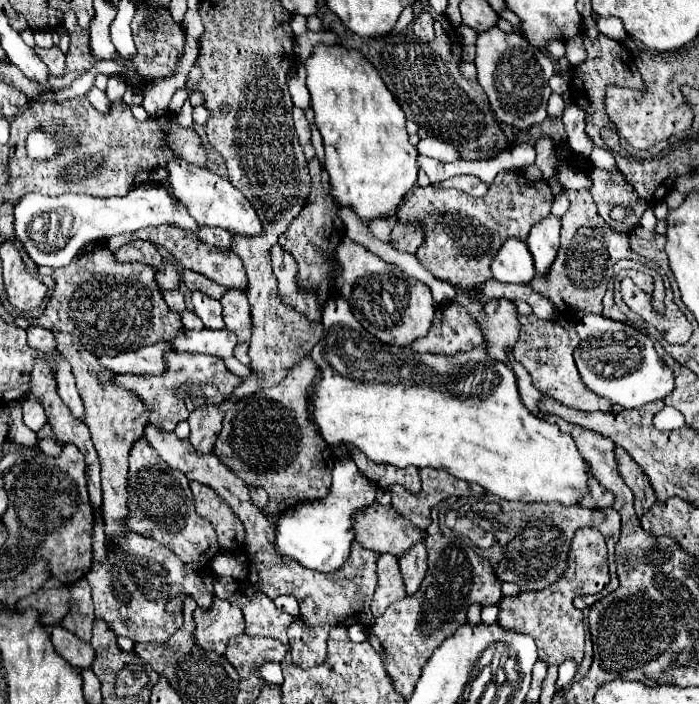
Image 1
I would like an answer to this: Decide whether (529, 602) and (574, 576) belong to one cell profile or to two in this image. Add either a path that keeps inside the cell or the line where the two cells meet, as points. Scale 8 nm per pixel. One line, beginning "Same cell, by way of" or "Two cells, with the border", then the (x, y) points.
Same cell, by way of (537, 608), (561, 600)

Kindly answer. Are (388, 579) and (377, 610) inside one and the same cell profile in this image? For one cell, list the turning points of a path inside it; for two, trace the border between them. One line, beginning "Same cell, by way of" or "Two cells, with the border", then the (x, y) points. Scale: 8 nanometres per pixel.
Same cell, by way of (380, 594)

